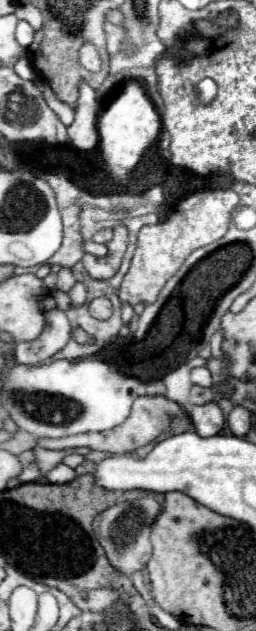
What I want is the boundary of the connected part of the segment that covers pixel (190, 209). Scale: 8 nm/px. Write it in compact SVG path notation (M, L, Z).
M225 188L203 190L183 198L173 212L169 211L163 222L155 226L143 226L139 230L135 260L131 260L131 268L119 288L121 302L137 304L143 300L153 304L165 282L179 270L185 258L193 250L211 244L221 236L225 236Z

